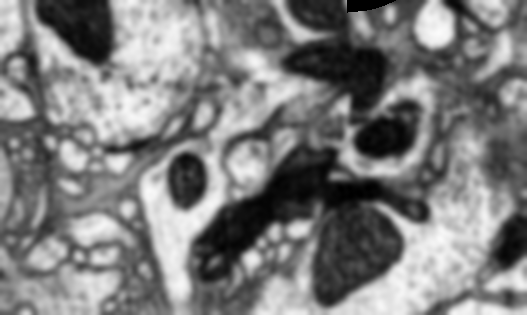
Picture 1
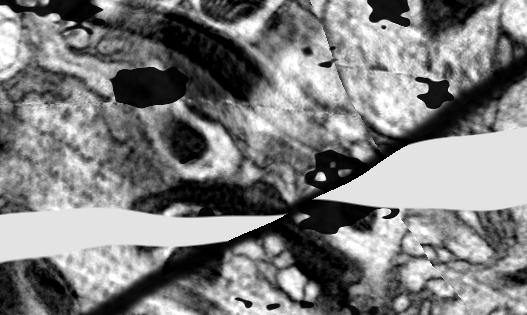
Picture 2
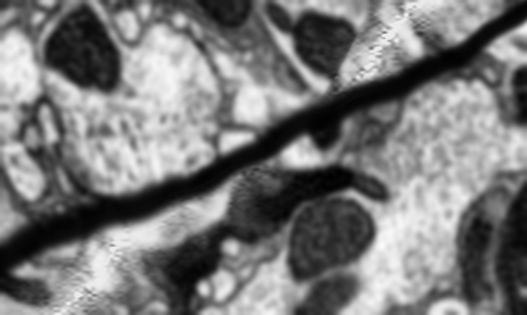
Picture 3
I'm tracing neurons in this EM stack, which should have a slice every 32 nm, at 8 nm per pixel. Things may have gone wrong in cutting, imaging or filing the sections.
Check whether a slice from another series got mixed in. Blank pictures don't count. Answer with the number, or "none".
none

